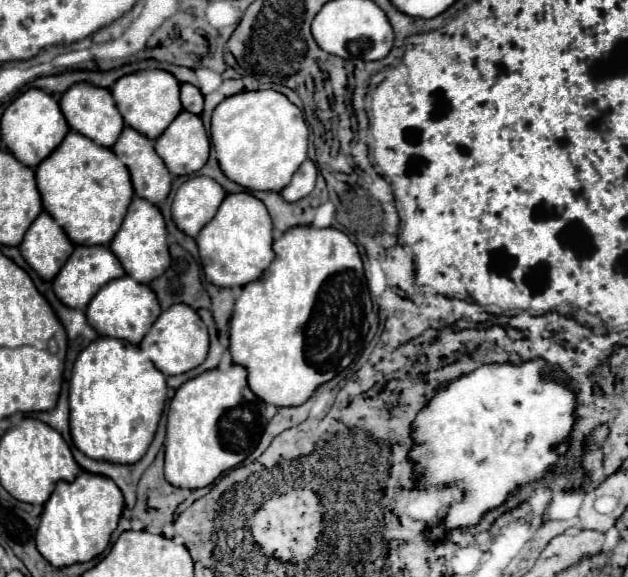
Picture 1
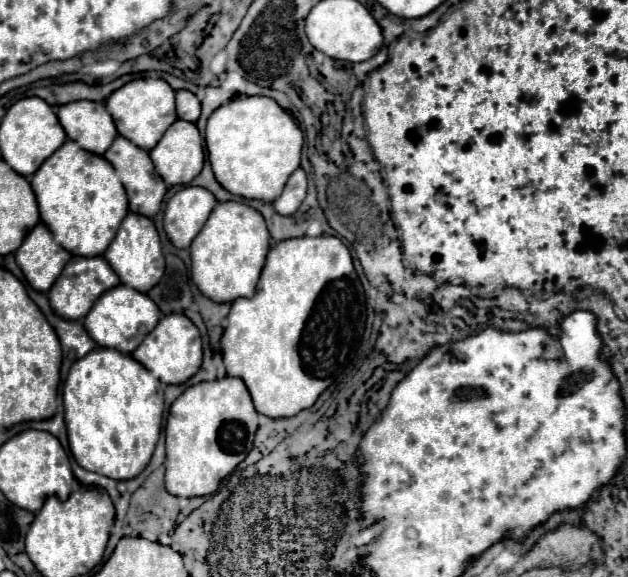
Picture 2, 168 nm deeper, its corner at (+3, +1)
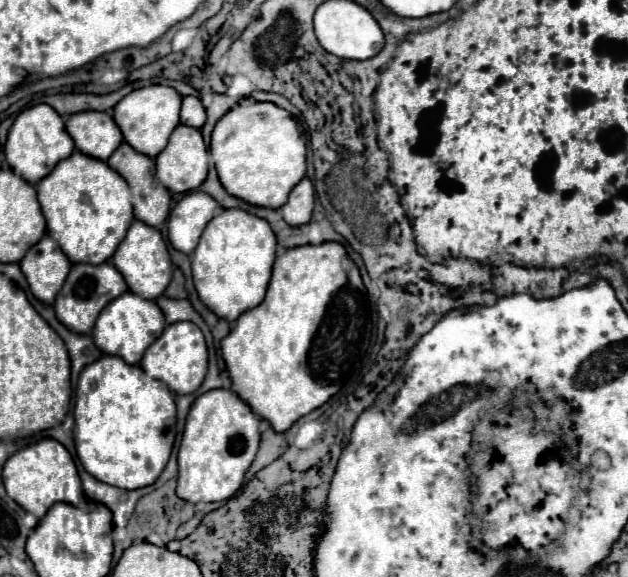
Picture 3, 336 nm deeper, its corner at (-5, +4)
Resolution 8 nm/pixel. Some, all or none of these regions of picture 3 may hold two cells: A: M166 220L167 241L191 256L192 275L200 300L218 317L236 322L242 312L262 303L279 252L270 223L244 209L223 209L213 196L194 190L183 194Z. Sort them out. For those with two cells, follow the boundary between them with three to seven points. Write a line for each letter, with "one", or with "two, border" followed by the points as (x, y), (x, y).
A: two, border (220, 209), (205, 225), (196, 246), (190, 254)

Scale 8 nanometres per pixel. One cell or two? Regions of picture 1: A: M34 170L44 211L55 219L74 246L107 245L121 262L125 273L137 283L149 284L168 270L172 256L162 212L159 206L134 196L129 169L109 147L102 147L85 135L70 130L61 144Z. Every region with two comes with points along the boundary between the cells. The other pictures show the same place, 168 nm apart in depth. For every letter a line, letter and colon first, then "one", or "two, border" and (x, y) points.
A: two, border (134, 196), (120, 222), (120, 227), (114, 233), (108, 246)

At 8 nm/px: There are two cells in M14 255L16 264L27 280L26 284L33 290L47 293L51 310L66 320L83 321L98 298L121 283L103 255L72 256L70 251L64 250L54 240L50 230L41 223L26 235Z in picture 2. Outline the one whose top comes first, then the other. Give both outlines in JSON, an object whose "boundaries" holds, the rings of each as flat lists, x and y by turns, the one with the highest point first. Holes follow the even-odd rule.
{"boundaries":[[[38,223,16,250,15,262,33,290,47,293,71,260,70,251,54,240,50,230]],[[73,255,71,260,63,267,63,271,56,282,50,287,47,297,51,310,60,318,74,322,83,321,98,298,120,283,118,276,103,255]]]}

